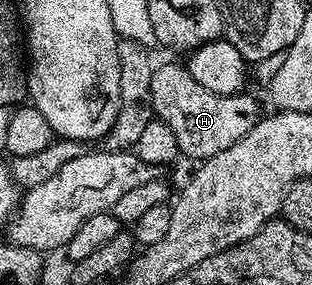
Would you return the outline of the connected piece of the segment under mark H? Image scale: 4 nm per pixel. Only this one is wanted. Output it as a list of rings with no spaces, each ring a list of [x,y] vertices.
[[[182,62],[163,63],[160,67],[158,64],[151,73],[151,109],[154,118],[160,119],[162,123],[169,125],[169,129],[173,129],[173,137],[177,137],[180,156],[188,155],[191,159],[197,159],[196,161],[207,160],[217,153],[225,153],[229,145],[237,145],[237,141],[241,141],[241,137],[245,137],[245,133],[249,133],[249,129],[253,129],[253,125],[259,122],[261,118],[259,103],[253,96],[247,94],[212,93],[199,82],[193,81],[193,77],[189,77]]]

